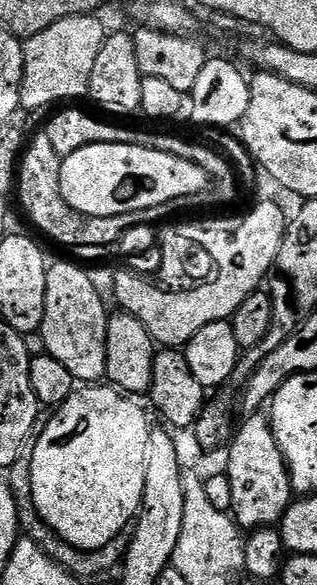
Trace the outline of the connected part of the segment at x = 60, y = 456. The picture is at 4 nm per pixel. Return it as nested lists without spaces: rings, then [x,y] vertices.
[[[114,386],[103,387],[80,387],[64,404],[50,413],[45,430],[37,442],[37,450],[33,450],[29,477],[33,502],[44,522],[65,542],[92,554],[107,544],[116,543],[122,537],[119,535],[123,531],[126,533],[132,521],[140,515],[149,434],[153,427],[152,421],[147,421],[146,407],[143,409],[139,402]]]

